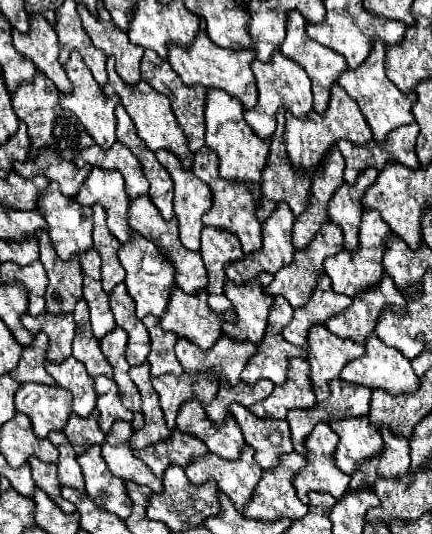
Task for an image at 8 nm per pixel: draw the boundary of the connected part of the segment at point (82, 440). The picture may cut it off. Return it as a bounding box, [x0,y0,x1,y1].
[65,409,105,453]

